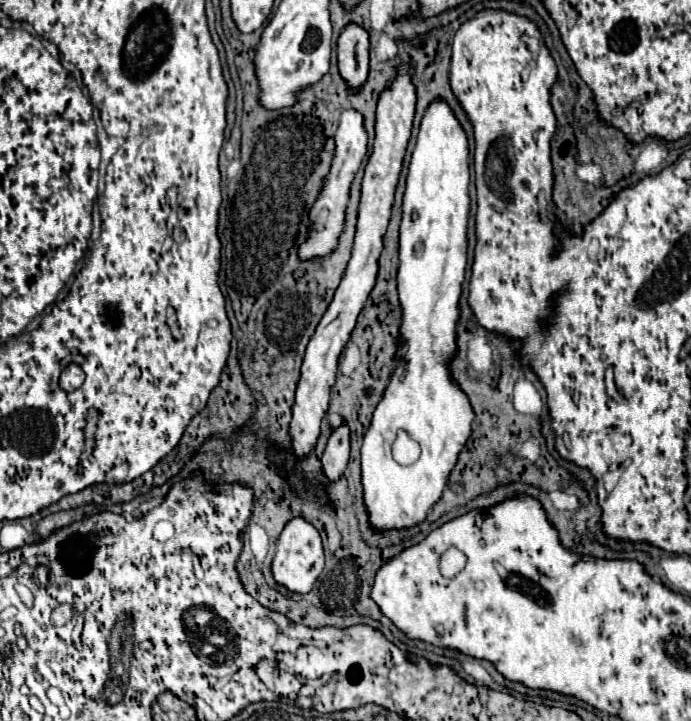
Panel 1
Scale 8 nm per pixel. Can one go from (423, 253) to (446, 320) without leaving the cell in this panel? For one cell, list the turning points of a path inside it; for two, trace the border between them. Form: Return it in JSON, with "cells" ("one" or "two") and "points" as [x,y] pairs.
{"cells":"one","points":[[436,286]]}

